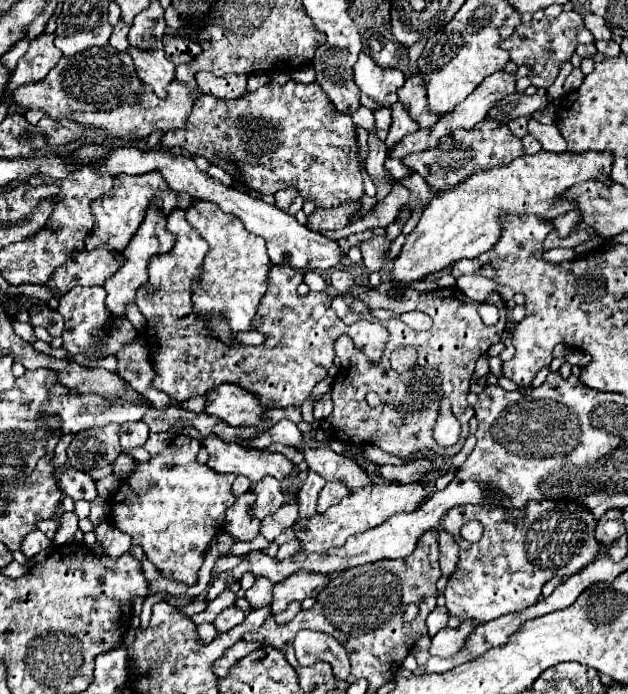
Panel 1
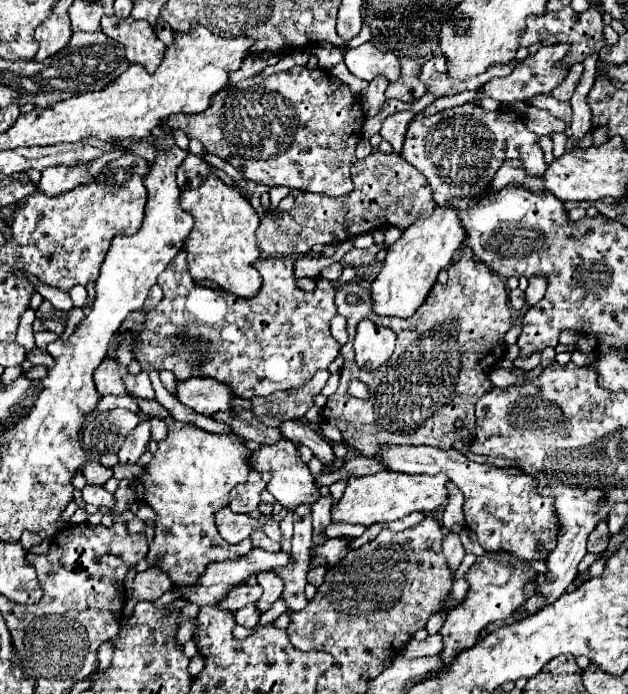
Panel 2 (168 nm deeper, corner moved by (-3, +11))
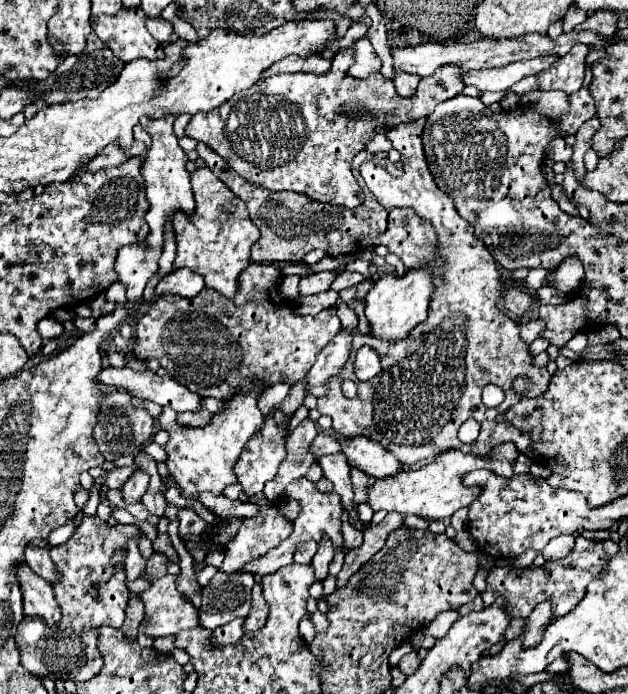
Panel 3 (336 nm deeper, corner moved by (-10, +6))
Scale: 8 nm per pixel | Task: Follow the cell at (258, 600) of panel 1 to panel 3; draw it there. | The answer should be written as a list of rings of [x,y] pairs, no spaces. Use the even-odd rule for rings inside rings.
[[[218,571],[202,589],[202,621],[206,629],[216,629],[232,619],[248,617],[252,609],[252,575],[226,575]]]

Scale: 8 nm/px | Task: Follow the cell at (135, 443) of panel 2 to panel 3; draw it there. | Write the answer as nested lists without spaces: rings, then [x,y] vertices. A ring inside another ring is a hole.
[[[138,465],[138,467],[134,469],[134,473],[128,477],[128,481],[124,483],[124,487],[122,487],[124,501],[126,501],[128,505],[140,501],[140,497],[144,495],[144,491],[146,491],[146,487],[148,487],[148,481],[150,481],[148,473]]]

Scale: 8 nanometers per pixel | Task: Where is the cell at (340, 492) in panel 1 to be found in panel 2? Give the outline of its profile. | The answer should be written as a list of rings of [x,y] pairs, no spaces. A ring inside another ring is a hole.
[[[321,496],[319,502],[315,502],[315,506],[311,506],[313,510],[313,542],[315,544],[323,544],[323,540],[327,540],[325,536],[325,528],[331,522],[331,504],[333,498],[331,496]]]

